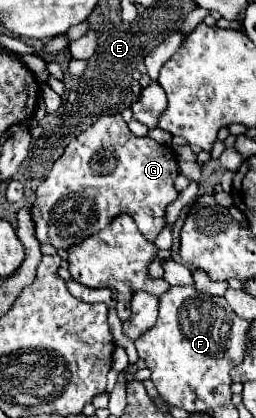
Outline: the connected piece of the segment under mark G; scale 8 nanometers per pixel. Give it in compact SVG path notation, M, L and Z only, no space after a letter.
M120 114L102 116L90 128L78 132L72 142L66 146L64 154L54 162L52 172L36 190L36 202L32 206L34 234L40 244L52 244L56 250L68 250L70 246L82 242L86 236L92 236L104 230L110 220L122 212L130 214L138 230L154 242L158 232L164 228L164 210L170 202L176 200L178 192L174 190L174 178L178 176L176 154L152 138L138 138L130 132Z

